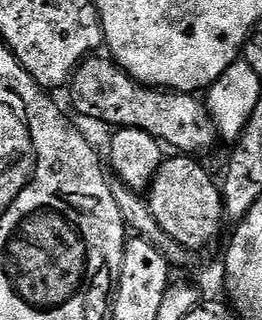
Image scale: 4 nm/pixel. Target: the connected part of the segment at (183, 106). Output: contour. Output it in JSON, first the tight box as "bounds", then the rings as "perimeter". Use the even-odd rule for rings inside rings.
{"bounds":[69,57,218,155],"perimeter":[[[88,57],[72,77],[69,88],[76,111],[113,127],[145,130],[184,155],[200,155],[203,149],[218,141],[216,125],[208,113],[208,106],[199,96],[142,85],[111,58],[103,57]]]}

